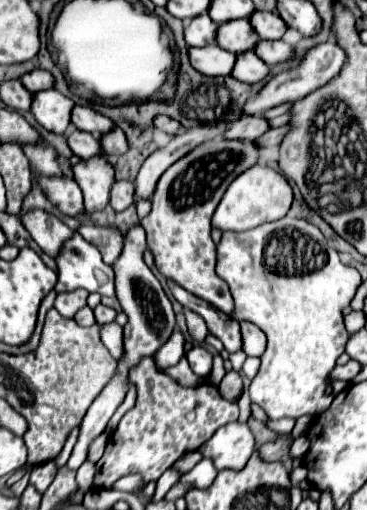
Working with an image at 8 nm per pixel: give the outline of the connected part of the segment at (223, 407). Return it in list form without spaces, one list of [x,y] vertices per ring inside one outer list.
[[[150,356],[142,358],[130,370],[130,382],[138,388],[138,400],[112,434],[112,448],[102,458],[102,472],[96,476],[96,488],[110,488],[126,474],[140,474],[146,482],[158,480],[178,458],[198,450],[220,426],[238,420],[240,414],[236,402],[222,398],[216,386],[180,386],[170,376],[158,372]]]

